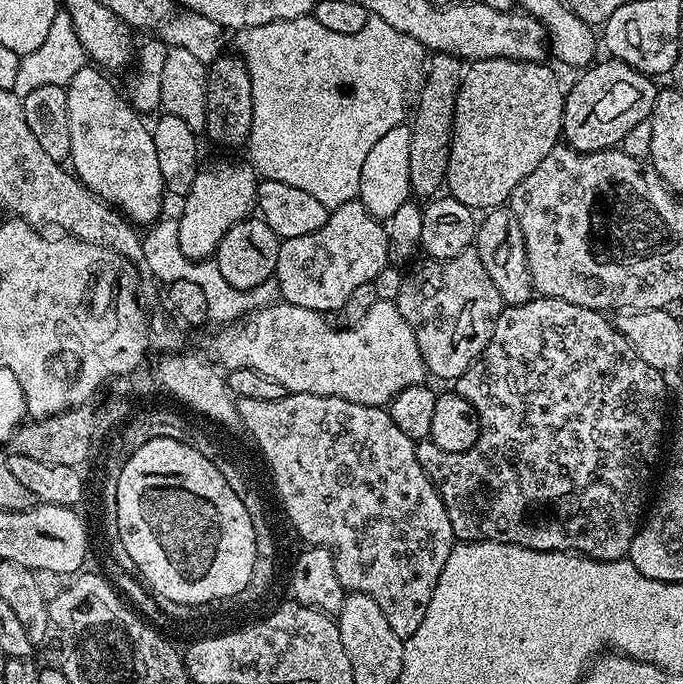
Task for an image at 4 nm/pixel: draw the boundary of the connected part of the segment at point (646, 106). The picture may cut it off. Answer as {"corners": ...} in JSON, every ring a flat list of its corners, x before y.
{"corners":[[604,58,583,69,567,89,564,98,563,139,575,152,601,152,615,148,638,126,649,119,658,91,653,77,642,74,621,60]]}

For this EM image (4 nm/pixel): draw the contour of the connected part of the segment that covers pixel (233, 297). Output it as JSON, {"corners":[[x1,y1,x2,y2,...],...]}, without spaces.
{"corners":[[161,218,156,221,151,230,145,231,148,233,143,233,140,241,142,264,145,264,161,280,161,285,167,286,174,282,197,284,206,294,206,302,210,306,208,319,213,325,216,323,220,324,219,326,228,326,247,316,249,312,255,312,258,307,257,293,234,290,234,286,230,286,230,282,226,282,226,278,222,278,222,270,218,270,215,259,191,260,186,258,186,254,182,254,182,250,178,246,176,226,175,219]]}

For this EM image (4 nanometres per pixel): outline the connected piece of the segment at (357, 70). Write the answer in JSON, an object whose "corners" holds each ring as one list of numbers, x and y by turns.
{"corners":[[309,14,307,16,299,16,293,20,275,20,270,22,266,26,254,26,253,28,242,28,235,33,236,36,236,48,241,60,243,60,246,70,250,74,250,90,252,91,252,125,250,126,250,134,248,135,248,143,246,145,246,151,248,151,247,159,250,161,253,168,263,179,273,180,274,182,286,182,286,186,298,186,298,190,306,190,306,194,314,194,314,198,318,198,318,202,322,202,322,206,326,206,329,210,342,206,343,204,353,203,359,197,359,179,362,176,362,166,365,165,366,154,369,154,378,143,378,138,382,135,389,133,390,130,405,123,406,113,410,108,410,96,408,100,408,83,412,79,421,75,422,69,426,64,426,50,418,43,414,38,410,38,406,34,402,34,398,30,394,30,394,26,390,26,390,22,382,22,382,18,377,16,369,16,366,26,362,26,362,30,358,30,358,34,334,34,334,30,326,30,326,26,322,26,322,22,318,22,315,15]]}

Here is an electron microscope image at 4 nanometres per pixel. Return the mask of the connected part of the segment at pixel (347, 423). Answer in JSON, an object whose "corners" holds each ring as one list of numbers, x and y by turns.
{"corners":[[294,392,285,394,282,398,262,402,254,398,236,400,236,409,240,415,240,424,243,431,253,435,256,439,256,447,259,455,266,454,272,464,272,470,276,471,276,478,279,480,280,493,283,493,284,500,287,501,289,515,286,517,287,523,292,523,296,527,296,532,308,546,325,548,334,558,334,570,338,570,338,582,348,592,361,592,374,602,378,602,382,614,386,614,386,622,390,622,390,630,398,634,401,638,407,638,422,626,422,618,426,618,426,606,430,606,430,598,434,594,434,586,438,586,438,578,442,574,442,566,446,566,446,558,450,558,454,537,450,526,450,514,446,514,446,506,438,494,438,490,430,482,426,470,418,466,418,454,416,444,394,426,390,414,383,407,371,404,359,404,343,400,337,396,315,396,305,392]]}

